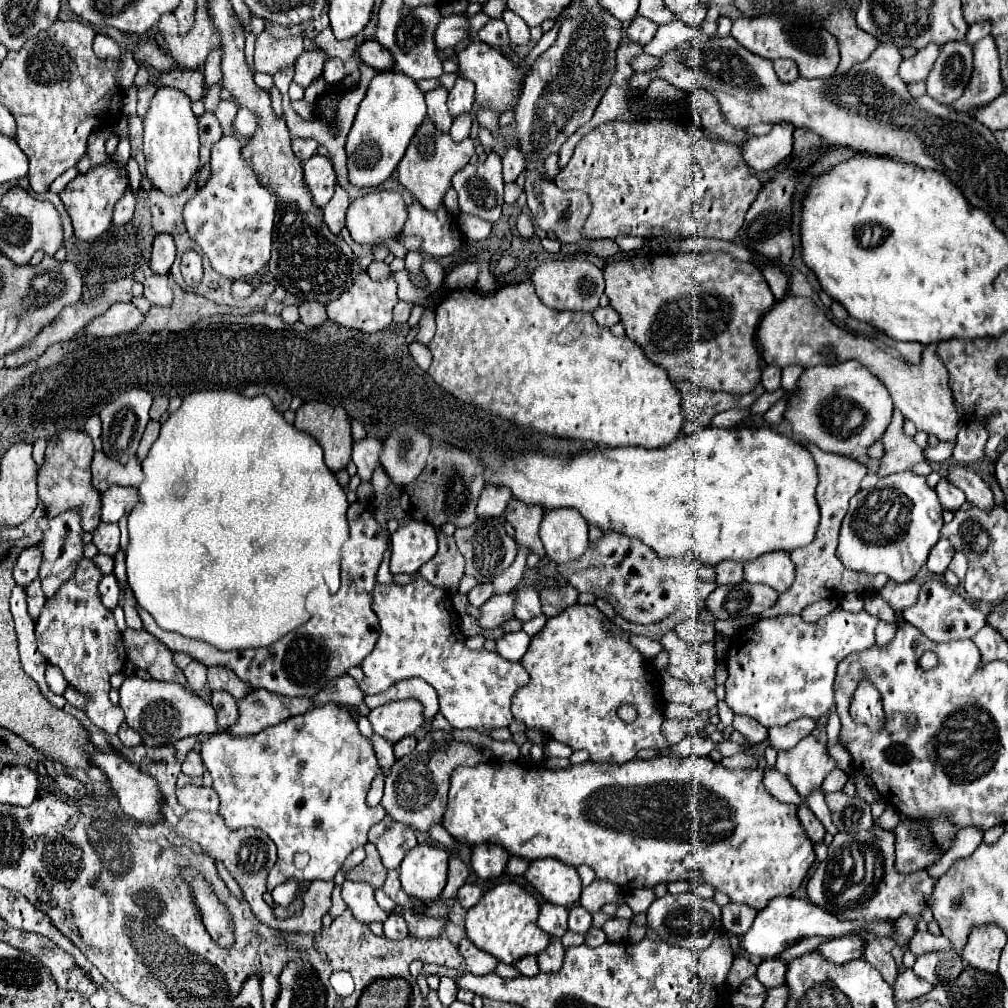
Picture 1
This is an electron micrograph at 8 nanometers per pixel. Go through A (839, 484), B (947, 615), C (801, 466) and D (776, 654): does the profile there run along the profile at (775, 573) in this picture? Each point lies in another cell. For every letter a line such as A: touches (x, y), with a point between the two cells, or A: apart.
A: touches (794, 573)
B: apart
C: touches (767, 552)
D: apart

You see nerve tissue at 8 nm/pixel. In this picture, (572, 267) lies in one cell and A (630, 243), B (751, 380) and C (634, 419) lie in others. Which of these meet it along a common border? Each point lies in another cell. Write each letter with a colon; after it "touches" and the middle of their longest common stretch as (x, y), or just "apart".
A: apart
B: touches (604, 281)
C: touches (551, 306)

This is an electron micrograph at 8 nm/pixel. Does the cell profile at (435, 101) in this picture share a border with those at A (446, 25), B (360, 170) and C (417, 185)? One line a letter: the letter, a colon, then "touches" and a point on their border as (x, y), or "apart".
A: apart
B: touches (426, 106)
C: touches (436, 126)

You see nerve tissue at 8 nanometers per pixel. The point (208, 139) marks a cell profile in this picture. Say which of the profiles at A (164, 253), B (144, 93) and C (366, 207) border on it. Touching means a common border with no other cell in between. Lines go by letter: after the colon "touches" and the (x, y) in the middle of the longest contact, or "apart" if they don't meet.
A: apart
B: apart
C: apart

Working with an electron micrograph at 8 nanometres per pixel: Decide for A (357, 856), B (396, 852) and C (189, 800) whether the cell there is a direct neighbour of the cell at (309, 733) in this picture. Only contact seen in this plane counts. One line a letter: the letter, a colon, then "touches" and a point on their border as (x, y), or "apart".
A: touches (349, 854)
B: touches (371, 827)
C: touches (218, 797)

